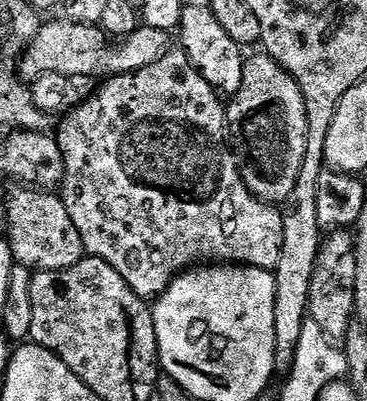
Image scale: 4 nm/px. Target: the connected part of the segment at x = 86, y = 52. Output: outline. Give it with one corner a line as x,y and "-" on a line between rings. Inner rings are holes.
59,18
42,23
41,29
27,46
19,61
19,75
22,80
32,82
44,76
93,76
98,72
101,78
126,76
132,72
159,62
159,58
171,51
170,33
138,26
123,42
111,42
100,27
92,24
76,24
73,20
-
111,43
111,44
109,44

